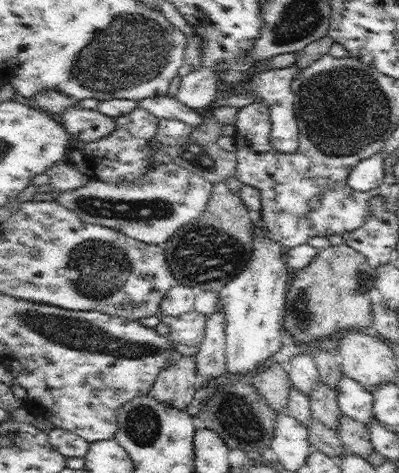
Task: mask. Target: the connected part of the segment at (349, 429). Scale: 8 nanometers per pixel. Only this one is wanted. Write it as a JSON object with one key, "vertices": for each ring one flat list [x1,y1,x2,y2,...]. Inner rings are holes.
{"vertices":[[343,416,341,420,341,430,336,431,337,438,340,438,341,445,351,454,367,457,373,454,374,448,370,440,368,427,361,422,357,422,351,416]]}

